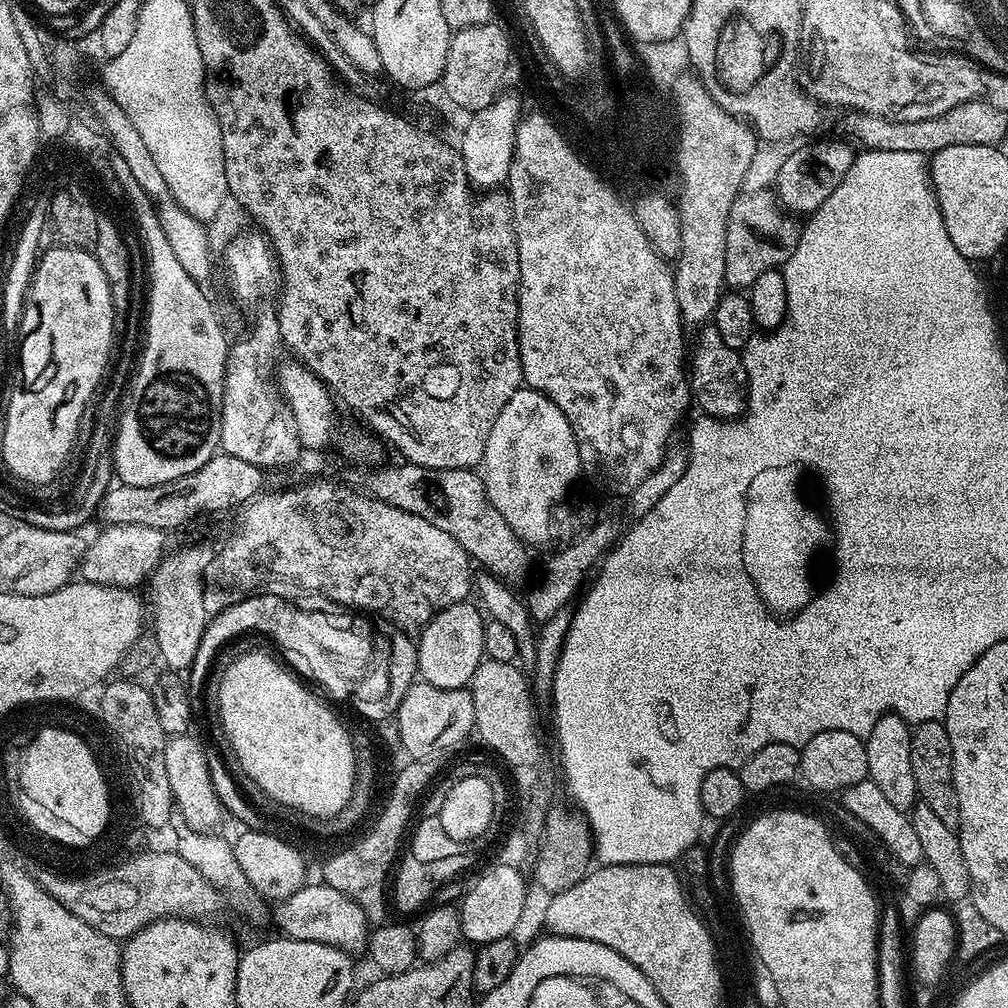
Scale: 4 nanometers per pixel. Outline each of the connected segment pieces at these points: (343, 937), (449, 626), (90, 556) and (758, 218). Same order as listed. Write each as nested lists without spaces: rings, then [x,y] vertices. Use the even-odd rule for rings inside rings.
[[[305,884],[303,888],[299,888],[294,894],[290,894],[287,898],[275,905],[274,920],[275,916],[277,926],[284,931],[281,933],[289,940],[313,940],[314,942],[322,942],[335,948],[341,948],[349,954],[357,954],[356,952],[363,953],[367,949],[370,925],[366,914],[349,896],[342,894],[342,890],[334,890],[334,886],[330,886],[329,884]]]
[[[465,602],[443,608],[428,625],[420,629],[416,644],[416,671],[423,683],[438,686],[438,690],[458,690],[471,685],[474,670],[478,670],[486,656],[483,644],[486,620],[481,609],[473,604]]]
[[[107,525],[91,541],[87,541],[84,557],[80,559],[78,576],[83,583],[135,589],[151,577],[166,555],[164,549],[165,529],[154,526]]]
[[[749,191],[737,196],[726,226],[725,285],[732,290],[747,290],[763,272],[780,268],[800,241],[801,231],[801,221],[789,215],[771,191]]]

